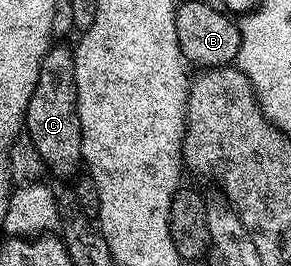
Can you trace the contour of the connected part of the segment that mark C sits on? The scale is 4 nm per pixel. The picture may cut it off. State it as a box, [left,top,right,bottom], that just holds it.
[24,44,82,179]

